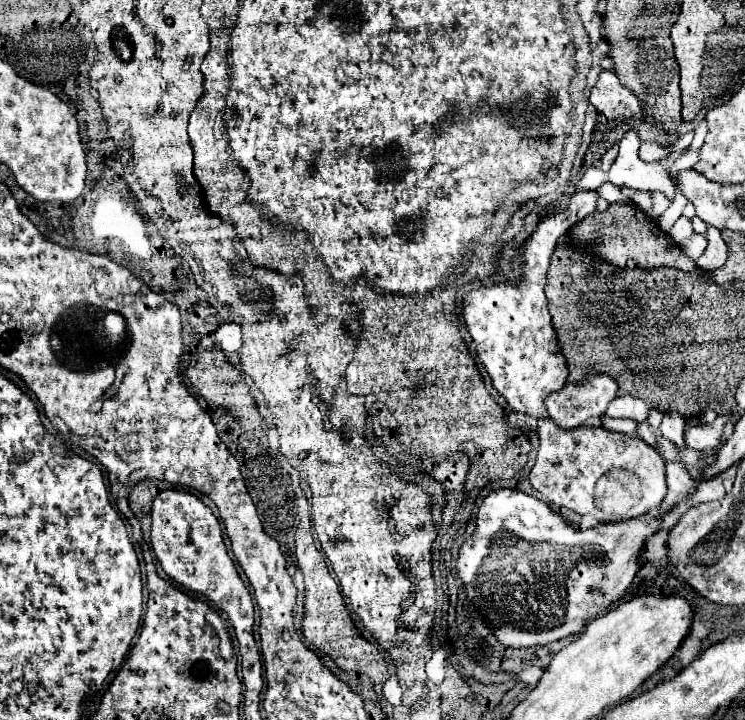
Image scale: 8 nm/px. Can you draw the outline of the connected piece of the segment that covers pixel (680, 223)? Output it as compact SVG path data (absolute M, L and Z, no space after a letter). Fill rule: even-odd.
M680 217L680 219L674 223L674 227L670 229L670 235L672 235L672 239L674 239L676 243L680 243L680 241L686 239L688 235L692 235L692 225L690 225L690 221L688 221L686 217Z

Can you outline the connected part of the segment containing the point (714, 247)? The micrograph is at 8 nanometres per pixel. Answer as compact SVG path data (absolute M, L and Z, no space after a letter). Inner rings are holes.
M707 225L708 245L704 255L701 255L695 262L696 265L705 271L714 271L726 262L728 249L720 230L711 225Z

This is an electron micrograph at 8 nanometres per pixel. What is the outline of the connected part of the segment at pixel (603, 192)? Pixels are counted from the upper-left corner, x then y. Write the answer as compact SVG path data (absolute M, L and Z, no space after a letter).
M604 183L604 185L598 187L596 191L598 191L598 195L600 195L602 199L606 199L608 203L622 203L622 201L626 204L632 203L631 199L622 195L620 189L618 189L616 185L612 185L612 183Z

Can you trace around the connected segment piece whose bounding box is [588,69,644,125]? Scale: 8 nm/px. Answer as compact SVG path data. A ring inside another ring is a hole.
M600 71L588 99L608 121L622 117L630 125L632 119L644 119L642 101L632 91L622 87L612 71Z

